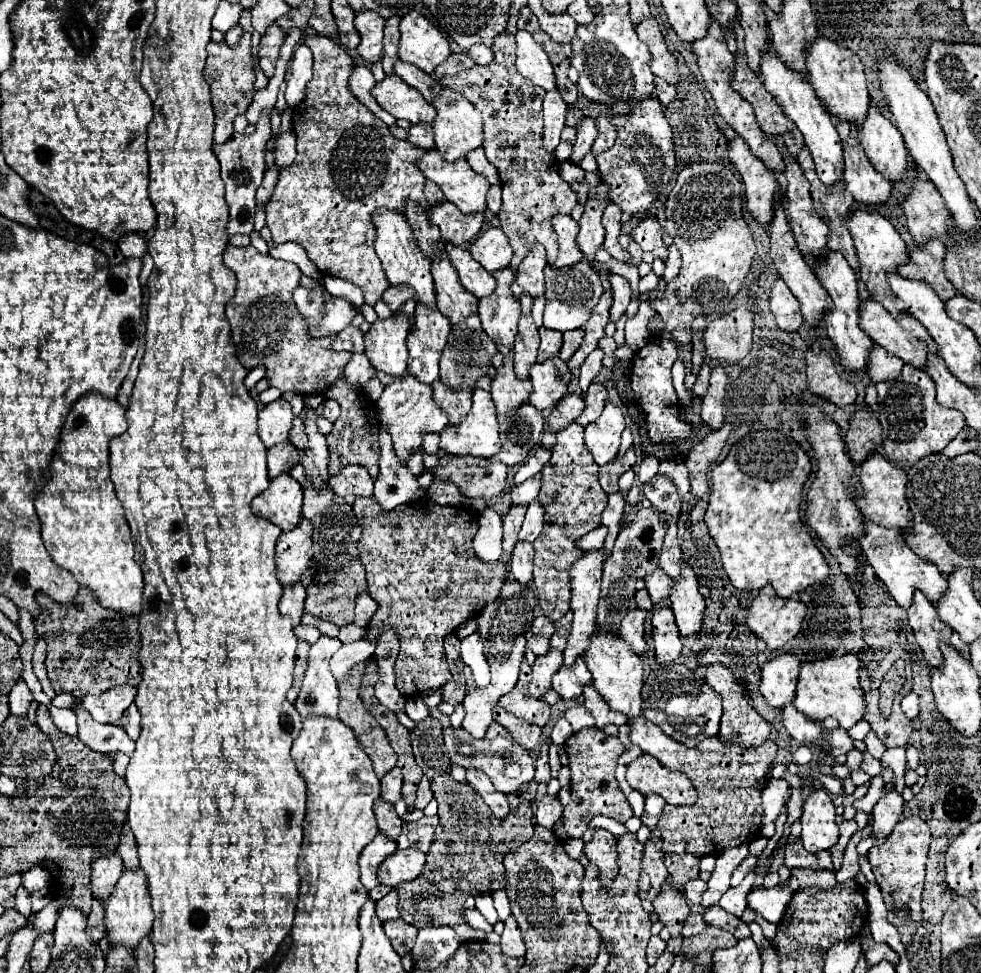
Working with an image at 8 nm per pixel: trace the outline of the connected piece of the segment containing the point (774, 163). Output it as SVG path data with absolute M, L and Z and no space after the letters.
M713 19L713 21L709 23L709 33L707 33L707 37L703 37L701 41L693 41L691 47L693 47L693 53L695 53L695 57L697 57L697 65L699 65L699 69L701 69L701 75L703 75L703 79L705 79L705 85L707 85L707 89L709 89L709 93L711 93L711 97L713 97L713 101L715 101L715 107L717 107L717 111L721 113L721 117L737 131L737 135L741 135L741 137L745 139L745 143L749 145L749 149L765 163L767 169L771 169L773 173L781 173L781 171L785 169L785 165L783 165L783 157L781 157L781 153L779 153L779 147L763 135L763 131L759 129L759 125L757 125L757 121L755 121L755 115L753 115L751 105L729 85L729 81L731 81L731 71L733 71L733 55L731 55L731 51L727 49L725 35L723 35L719 23Z

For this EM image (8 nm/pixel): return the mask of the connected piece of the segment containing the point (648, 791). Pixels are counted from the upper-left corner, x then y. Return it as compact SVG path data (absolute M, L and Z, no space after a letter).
M641 755L627 765L627 781L645 797L659 795L671 805L695 805L697 801L691 781L681 773L669 771L651 755Z

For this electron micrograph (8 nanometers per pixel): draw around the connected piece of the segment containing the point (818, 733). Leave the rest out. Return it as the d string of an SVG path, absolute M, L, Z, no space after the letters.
M785 705L783 713L783 725L787 733L801 745L819 745L823 737L823 729L819 723L811 721L807 715L799 713L793 705Z

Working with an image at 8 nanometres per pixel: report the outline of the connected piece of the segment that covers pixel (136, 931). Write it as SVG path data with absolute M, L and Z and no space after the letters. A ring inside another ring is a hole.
M123 871L123 877L117 881L107 905L105 905L105 937L109 939L109 947L123 943L129 951L135 951L139 941L151 933L153 927L153 909L147 891L147 879L139 871Z

